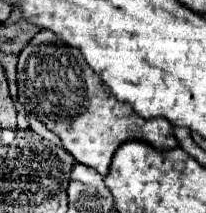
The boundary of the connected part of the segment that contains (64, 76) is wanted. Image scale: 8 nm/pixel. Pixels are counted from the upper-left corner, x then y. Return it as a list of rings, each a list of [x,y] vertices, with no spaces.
[[[39,31],[19,53],[17,87],[23,109],[59,135],[63,147],[77,163],[95,167],[101,175],[109,173],[113,153],[123,141],[139,139],[157,149],[173,149],[177,145],[173,125],[167,119],[143,119],[125,103],[115,101],[111,91],[107,91],[95,71],[91,71],[83,55],[61,43],[51,31]]]

